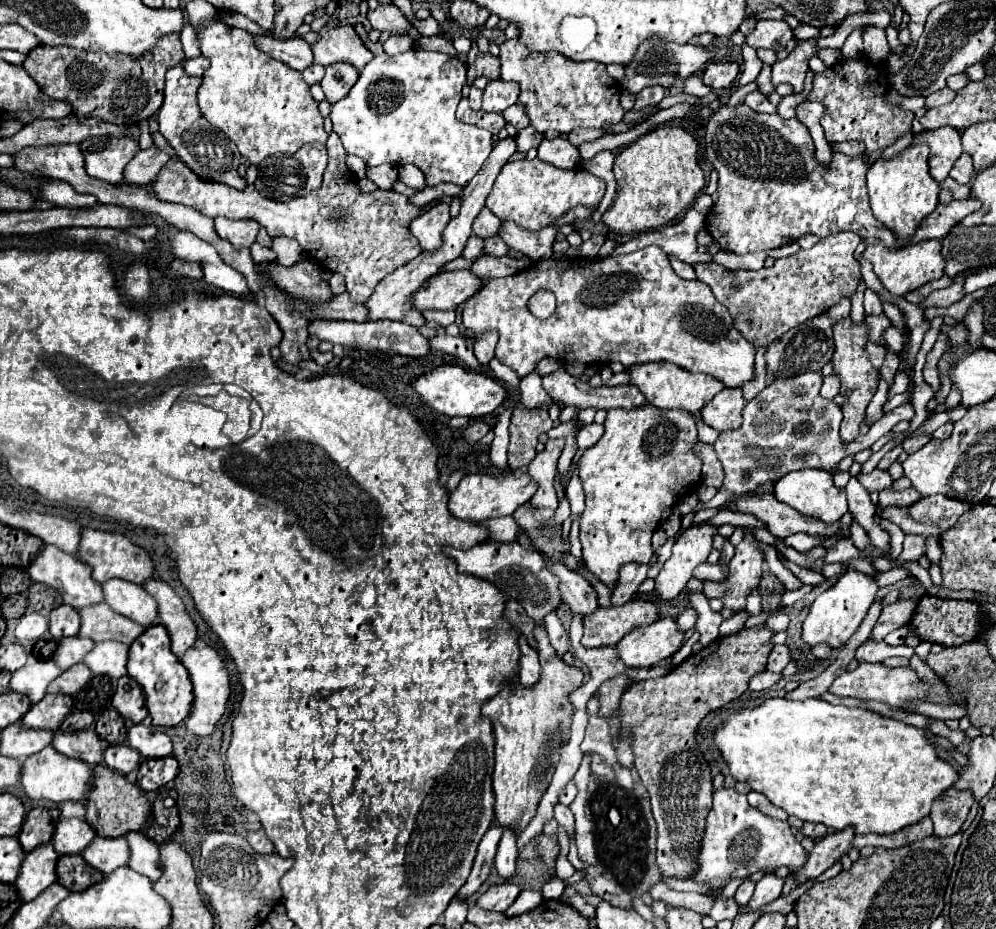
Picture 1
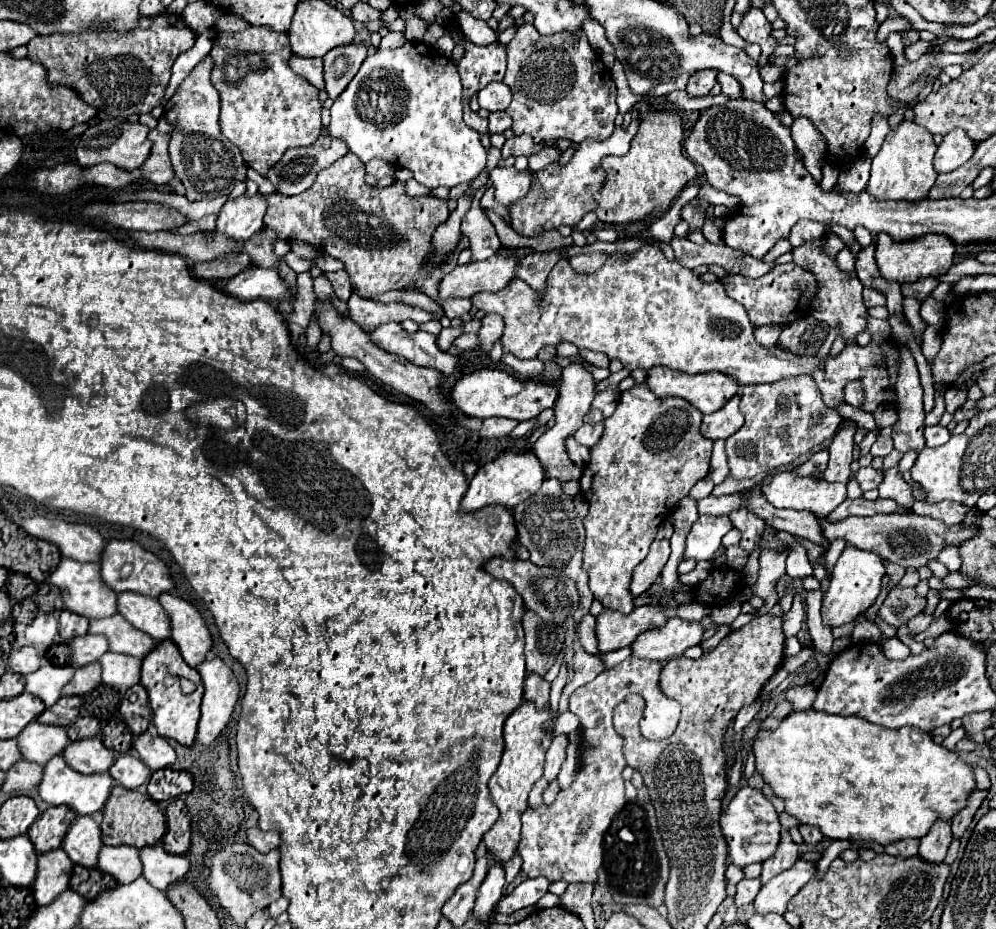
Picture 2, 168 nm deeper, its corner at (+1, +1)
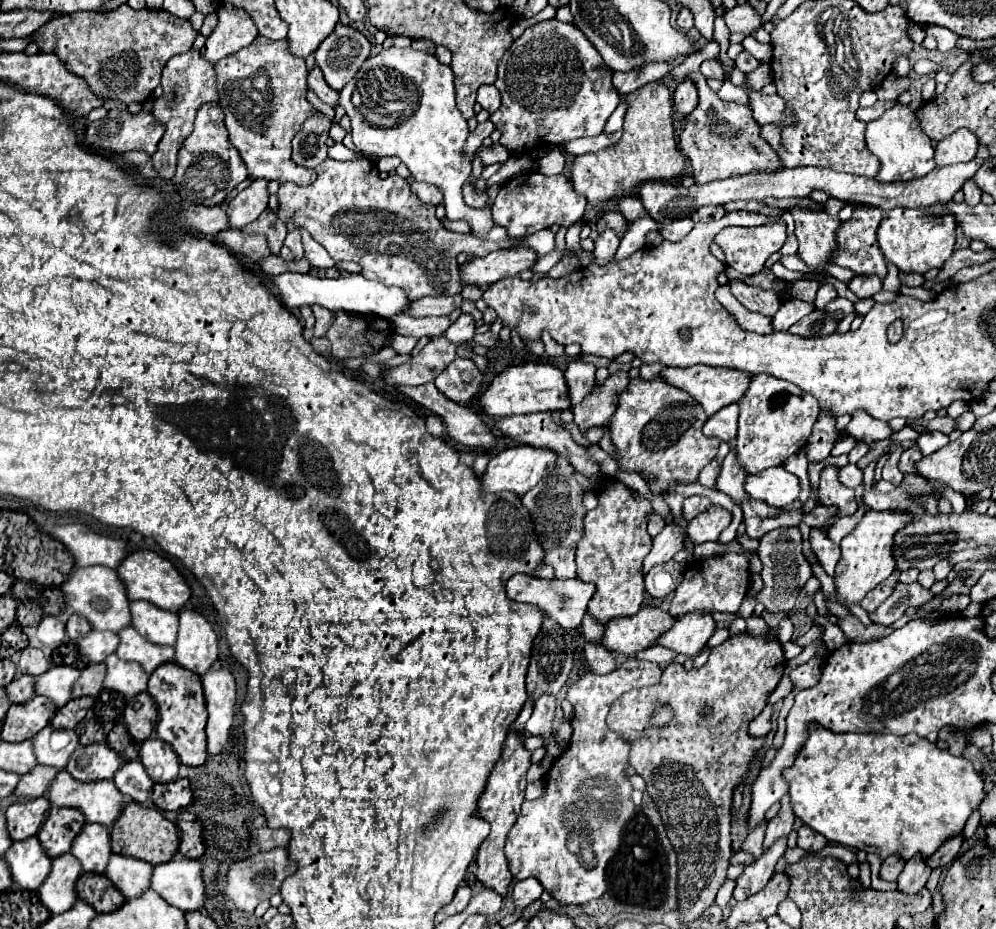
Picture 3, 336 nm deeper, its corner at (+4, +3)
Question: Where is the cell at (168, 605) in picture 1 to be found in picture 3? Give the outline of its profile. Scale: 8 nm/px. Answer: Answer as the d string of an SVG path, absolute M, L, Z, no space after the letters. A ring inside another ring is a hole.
M182 609L178 615L180 631L174 645L176 663L202 677L218 659L218 637L212 625L198 611Z

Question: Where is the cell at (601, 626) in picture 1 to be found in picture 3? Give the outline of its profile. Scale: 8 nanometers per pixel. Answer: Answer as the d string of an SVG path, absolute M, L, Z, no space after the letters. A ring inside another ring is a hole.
M642 607L632 617L612 619L604 629L604 647L624 655L634 655L656 645L658 637L666 633L676 619L660 607Z

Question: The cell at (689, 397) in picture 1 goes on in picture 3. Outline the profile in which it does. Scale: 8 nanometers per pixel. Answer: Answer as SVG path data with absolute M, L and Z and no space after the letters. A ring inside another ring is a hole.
M692 365L692 367L666 367L660 373L662 379L666 379L670 385L680 387L682 391L690 393L706 411L706 415L714 415L726 405L738 403L740 397L744 397L748 389L748 381L752 379L750 373L736 371L736 369L722 369L722 367L708 367L708 365Z

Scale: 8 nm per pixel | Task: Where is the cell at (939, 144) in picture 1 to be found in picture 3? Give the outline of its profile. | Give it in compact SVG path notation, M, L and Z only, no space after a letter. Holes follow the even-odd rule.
M960 129L946 139L942 139L936 147L936 167L946 167L954 163L968 163L976 157L980 143L978 137L970 129Z

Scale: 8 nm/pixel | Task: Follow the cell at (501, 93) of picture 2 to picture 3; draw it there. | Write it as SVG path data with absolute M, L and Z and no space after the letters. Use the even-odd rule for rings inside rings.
M482 85L478 89L478 103L488 111L494 113L500 107L500 93L494 89L494 85Z

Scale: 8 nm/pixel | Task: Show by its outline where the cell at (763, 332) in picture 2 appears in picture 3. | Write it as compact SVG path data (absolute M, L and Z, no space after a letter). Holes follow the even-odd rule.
M724 285L716 291L716 299L726 307L726 311L732 313L734 319L738 319L738 323L746 329L746 331L752 331L752 333L760 333L760 335L766 335L766 333L772 333L772 325L770 325L770 319L760 315L760 313L752 313L748 311L732 293L730 293L730 285Z

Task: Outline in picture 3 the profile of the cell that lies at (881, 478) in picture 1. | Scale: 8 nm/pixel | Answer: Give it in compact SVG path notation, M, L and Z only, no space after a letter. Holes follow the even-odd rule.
M852 463L840 467L838 469L838 477L840 477L840 483L850 487L850 489L856 489L862 483L862 471L856 465L852 465Z

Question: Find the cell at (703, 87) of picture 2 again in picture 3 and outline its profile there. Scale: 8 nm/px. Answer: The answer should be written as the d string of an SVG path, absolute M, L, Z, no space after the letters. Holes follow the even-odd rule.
M682 81L678 83L674 97L672 97L672 107L676 111L676 115L690 115L692 109L696 109L698 105L698 93L696 87L692 85L692 81Z

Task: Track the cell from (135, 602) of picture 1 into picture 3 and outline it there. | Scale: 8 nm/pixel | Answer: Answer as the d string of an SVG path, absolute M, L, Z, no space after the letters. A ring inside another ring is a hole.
M132 601L132 627L142 633L150 643L174 645L178 633L178 615L158 609L148 601Z

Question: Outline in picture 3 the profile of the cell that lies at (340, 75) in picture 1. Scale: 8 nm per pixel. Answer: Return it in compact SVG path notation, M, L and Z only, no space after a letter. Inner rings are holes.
M338 23L316 49L316 65L334 91L340 91L370 55L370 41L350 25Z

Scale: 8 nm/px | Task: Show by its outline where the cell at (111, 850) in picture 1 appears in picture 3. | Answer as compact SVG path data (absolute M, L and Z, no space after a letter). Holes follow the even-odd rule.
M112 855L106 869L106 877L124 893L126 899L134 899L150 889L148 877L152 877L152 869L154 867L146 861Z

